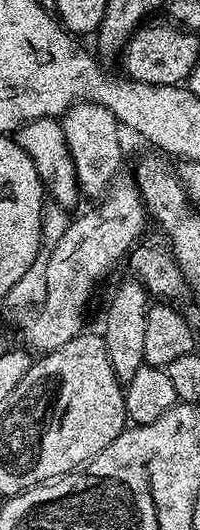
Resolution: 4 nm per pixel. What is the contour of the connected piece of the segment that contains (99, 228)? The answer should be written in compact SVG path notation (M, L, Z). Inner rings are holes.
M120 172L116 174L111 185L107 187L107 193L94 203L92 210L87 210L79 219L68 221L65 228L65 236L50 247L51 255L47 258L47 266L42 267L45 278L45 296L38 307L30 311L31 314L23 322L23 338L26 345L32 351L40 355L48 354L50 350L61 348L61 344L69 344L69 340L84 333L83 317L87 314L87 305L99 286L99 281L114 268L115 264L140 241L143 229L149 223L149 215L146 206L143 205L143 197L139 194L139 187L130 173Z

